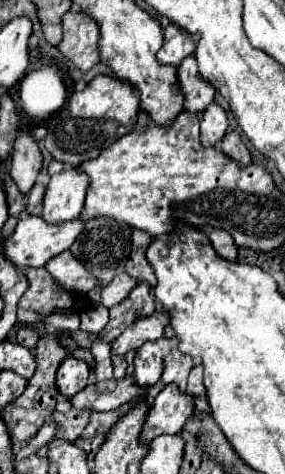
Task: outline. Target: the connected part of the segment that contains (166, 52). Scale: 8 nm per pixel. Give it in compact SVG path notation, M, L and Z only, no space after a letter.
M175 25L165 27L165 43L157 51L157 61L161 65L181 65L185 57L193 55L193 37L185 37Z

